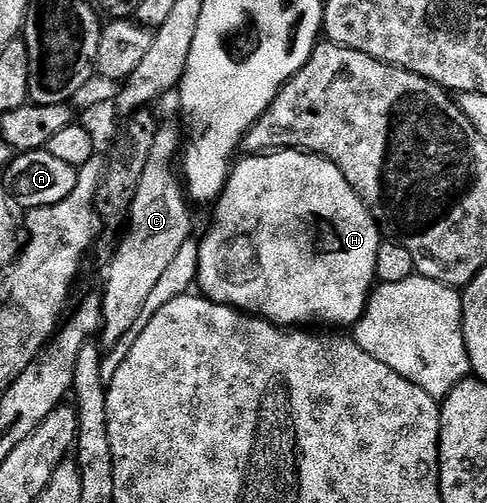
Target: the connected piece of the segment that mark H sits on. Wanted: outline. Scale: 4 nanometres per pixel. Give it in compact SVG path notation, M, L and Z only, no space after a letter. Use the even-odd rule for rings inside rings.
M293 146L283 150L269 150L263 154L248 154L243 157L244 161L241 159L235 165L228 179L227 188L221 192L219 200L215 201L216 221L213 222L208 237L203 237L200 246L199 291L211 296L211 299L233 306L243 306L245 309L255 310L261 317L288 324L302 320L325 320L328 324L359 325L363 321L364 313L368 310L368 297L372 295L374 285L378 280L382 251L380 228L376 225L371 210L364 205L363 198L352 189L352 184L344 177L343 170L335 164L337 163L335 159L324 154L317 154L315 151L312 151L313 153L300 151L304 150Z

